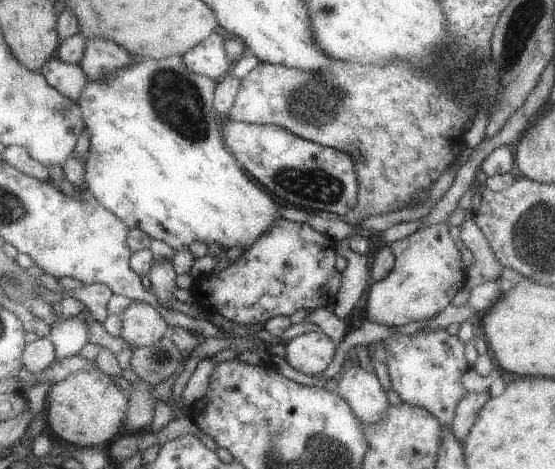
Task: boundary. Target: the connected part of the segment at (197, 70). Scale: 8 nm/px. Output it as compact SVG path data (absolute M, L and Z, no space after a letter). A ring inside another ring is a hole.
M213 31L197 45L186 50L180 57L192 73L218 80L230 72L231 64L224 53L223 39Z

